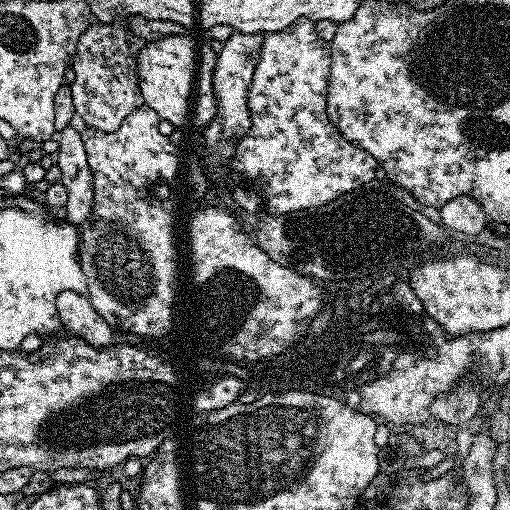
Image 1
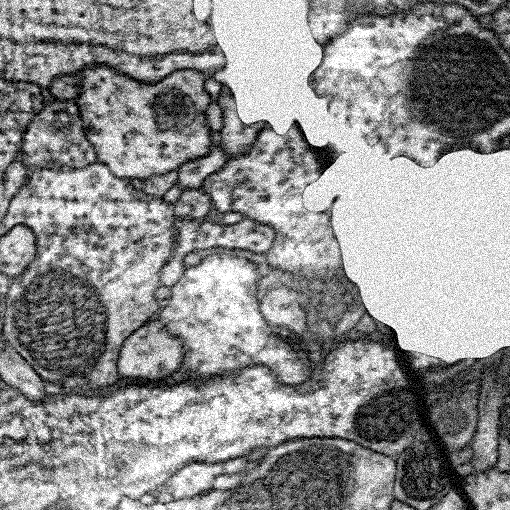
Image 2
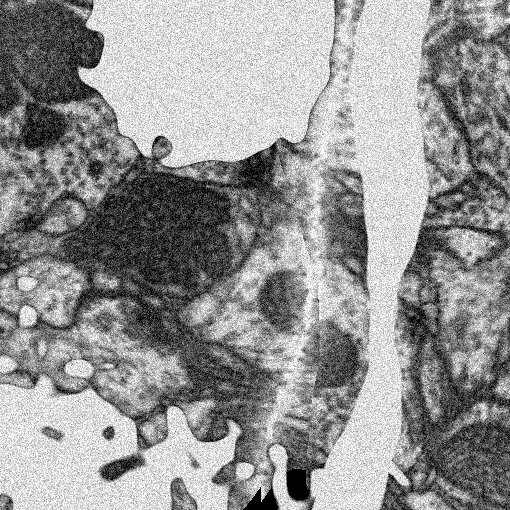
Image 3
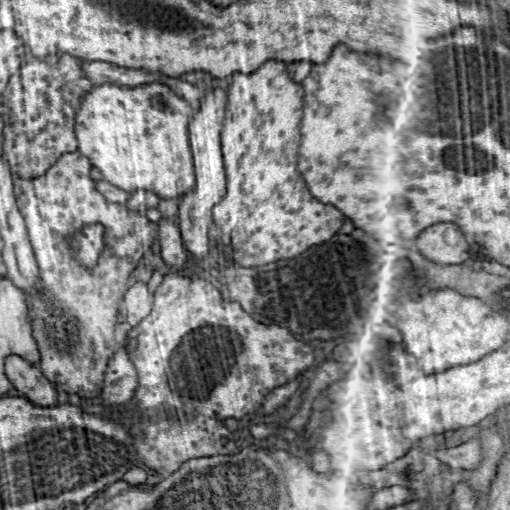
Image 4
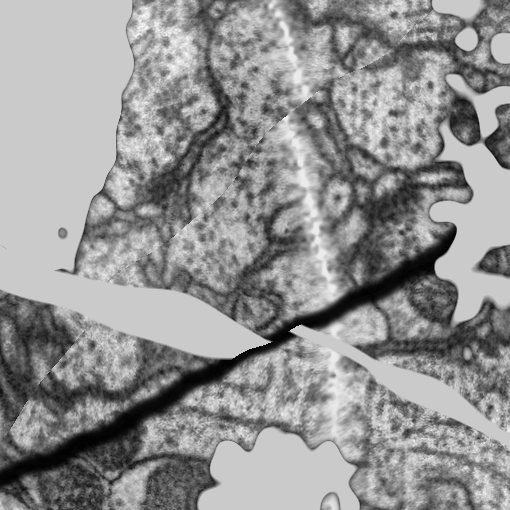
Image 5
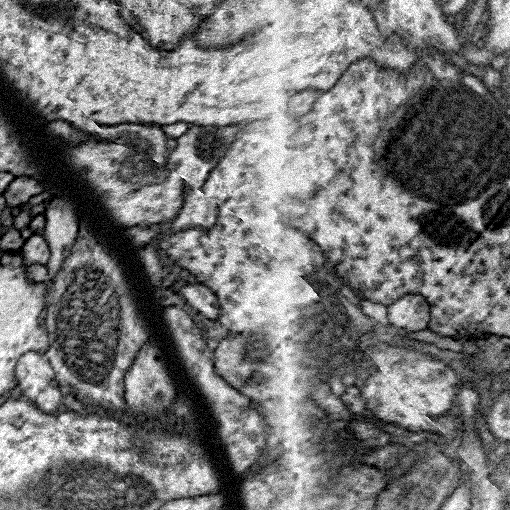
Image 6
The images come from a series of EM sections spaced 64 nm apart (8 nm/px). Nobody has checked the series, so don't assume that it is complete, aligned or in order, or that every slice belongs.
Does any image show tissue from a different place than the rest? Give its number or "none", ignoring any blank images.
none

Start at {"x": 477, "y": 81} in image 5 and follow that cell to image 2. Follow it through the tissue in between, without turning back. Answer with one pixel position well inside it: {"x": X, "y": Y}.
{"x": 67, "y": 88}

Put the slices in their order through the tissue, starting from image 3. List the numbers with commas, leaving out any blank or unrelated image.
3, 4, 1, 6, 2, 5

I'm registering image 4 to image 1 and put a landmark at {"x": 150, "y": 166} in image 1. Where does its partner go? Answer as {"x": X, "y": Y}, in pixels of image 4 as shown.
{"x": 81, "y": 217}

